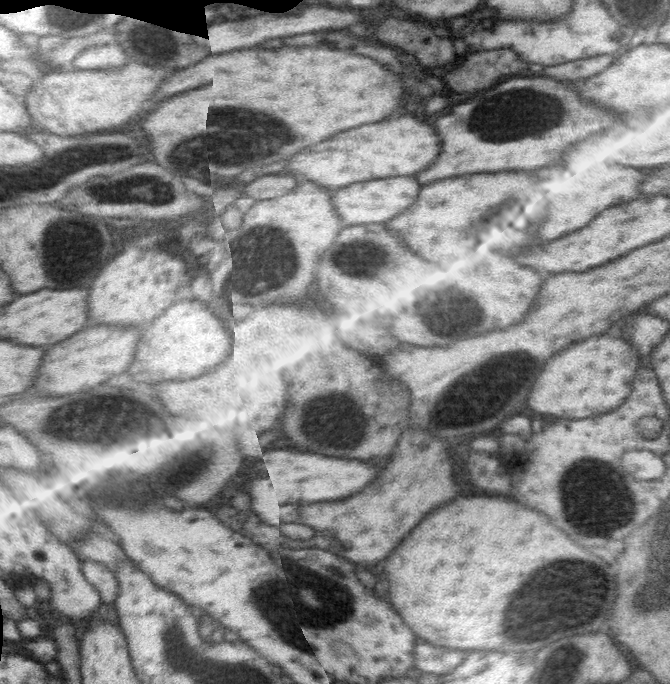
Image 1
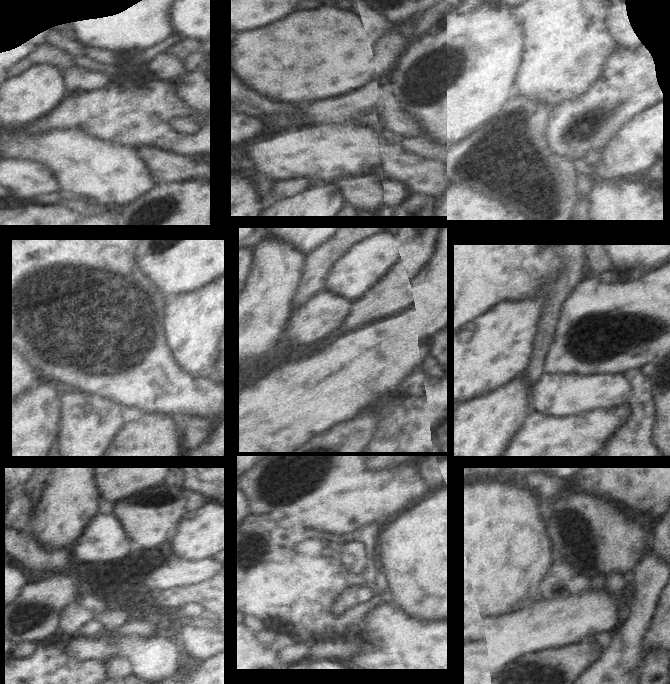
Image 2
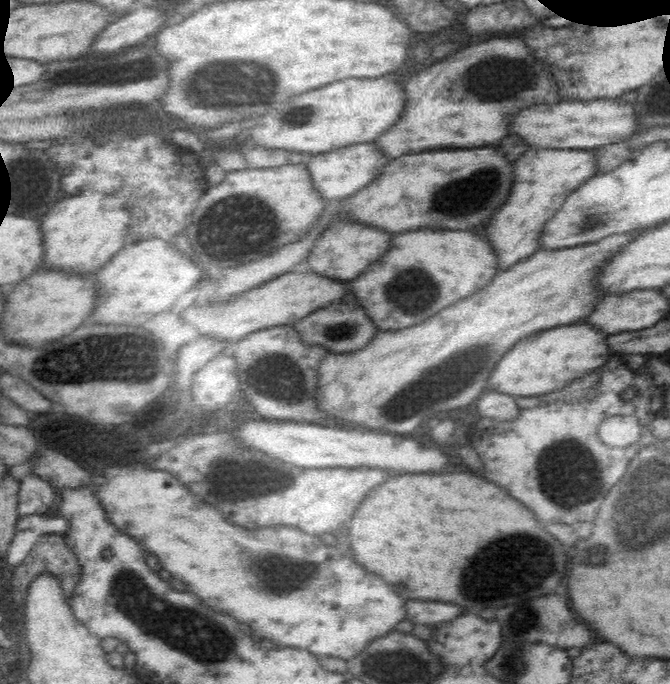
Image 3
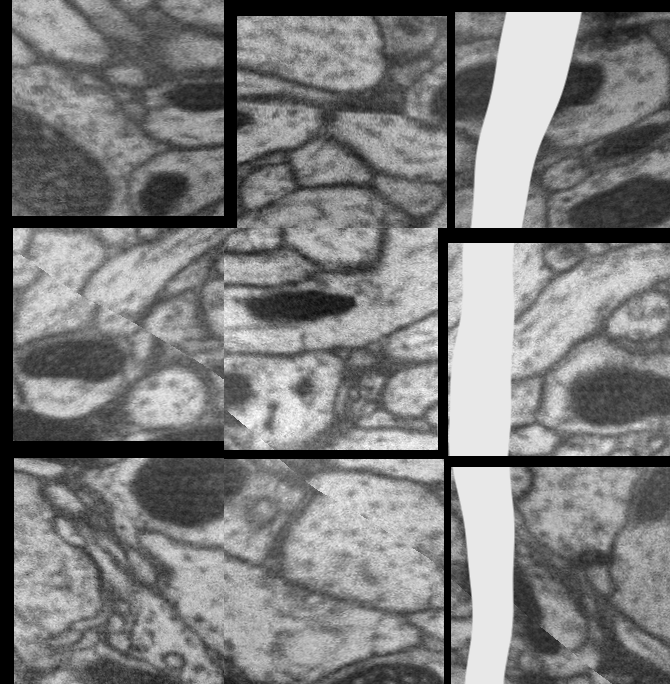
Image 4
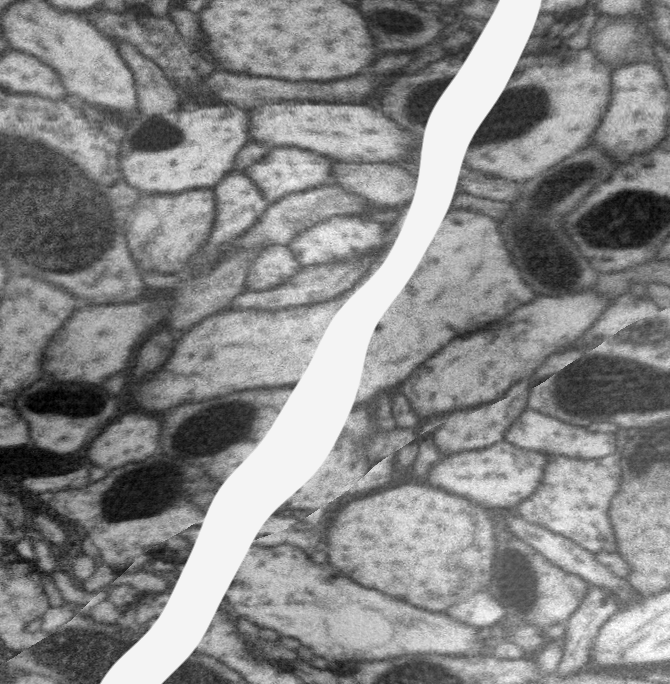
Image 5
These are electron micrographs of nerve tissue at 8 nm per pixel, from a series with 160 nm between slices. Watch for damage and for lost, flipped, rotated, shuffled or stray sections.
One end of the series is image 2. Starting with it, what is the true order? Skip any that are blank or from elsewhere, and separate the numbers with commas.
2, 5, 4, 3, 1

